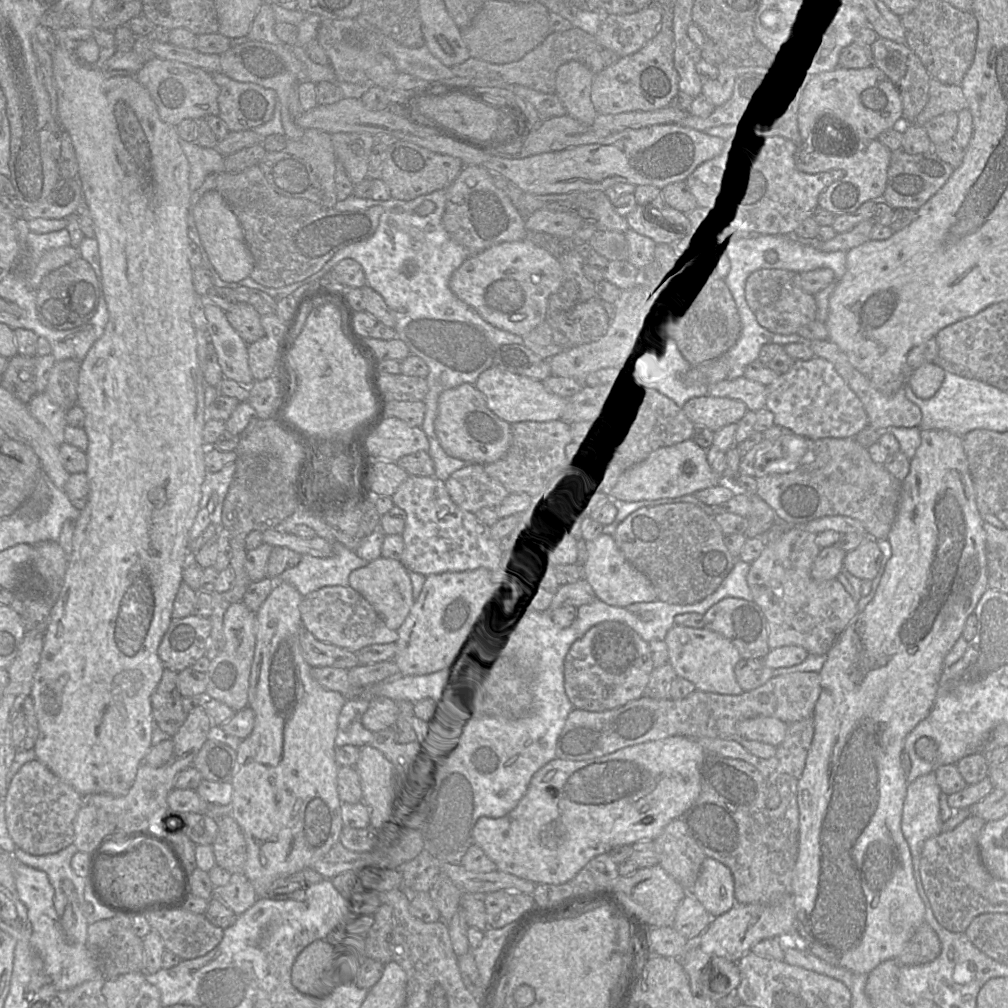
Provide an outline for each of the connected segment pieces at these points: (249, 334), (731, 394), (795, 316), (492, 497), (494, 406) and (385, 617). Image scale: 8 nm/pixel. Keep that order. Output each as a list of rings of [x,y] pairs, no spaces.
[[[238,303],[226,312],[230,325],[247,345],[254,343],[264,335],[261,315],[249,303]]]
[[[742,375],[733,380],[724,379],[708,385],[707,395],[741,400],[748,410],[757,411],[765,407],[766,394],[765,385]]]
[[[759,269],[745,282],[745,298],[758,323],[772,333],[790,335],[816,319],[816,302],[809,294],[794,284],[794,272],[783,269]]]
[[[469,464],[454,472],[445,486],[452,501],[471,513],[485,507],[498,507],[509,495],[498,480],[486,473],[482,464]]]
[[[495,366],[479,375],[475,387],[484,395],[487,407],[509,424],[560,420],[566,407],[566,399],[547,391],[543,382]]]
[[[380,557],[369,562],[367,566],[352,571],[349,575],[349,586],[366,599],[385,625],[394,631],[403,624],[415,602],[408,570],[400,561],[393,559]]]

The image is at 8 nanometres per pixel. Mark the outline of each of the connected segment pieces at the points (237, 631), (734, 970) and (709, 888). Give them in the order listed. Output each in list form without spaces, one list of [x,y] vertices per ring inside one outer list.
[[[240,601],[231,604],[223,617],[225,645],[223,650],[210,661],[205,672],[207,687],[205,697],[216,699],[235,712],[248,706],[248,689],[251,666],[255,651],[255,613]]]
[[[698,939],[688,940],[686,951],[679,959],[693,993],[717,1002],[738,988],[740,971],[736,962],[703,952],[698,947]]]
[[[710,857],[703,860],[693,888],[686,893],[693,894],[712,917],[726,913],[736,904],[730,869]]]

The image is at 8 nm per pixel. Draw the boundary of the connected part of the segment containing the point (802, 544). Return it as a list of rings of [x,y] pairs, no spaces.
[[[788,526],[780,537],[765,544],[760,556],[750,565],[747,583],[753,601],[766,617],[770,649],[794,645],[804,648],[808,654],[826,655],[851,619],[859,612],[857,603],[837,578],[826,581],[812,578],[811,568],[821,550],[814,541],[816,535],[795,526]]]

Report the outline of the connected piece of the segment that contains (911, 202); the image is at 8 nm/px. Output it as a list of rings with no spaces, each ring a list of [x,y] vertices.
[[[902,149],[892,151],[887,170],[885,191],[880,200],[893,209],[918,210],[947,182],[954,168],[941,160],[932,150],[921,154],[907,154]]]

